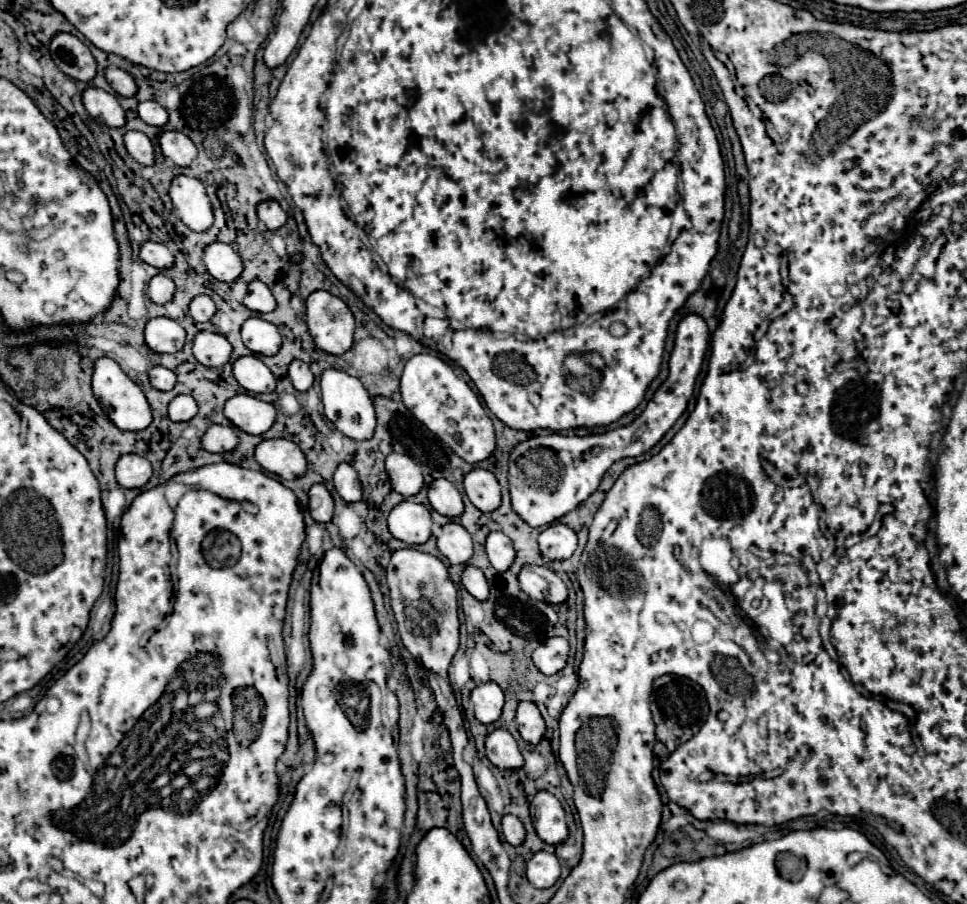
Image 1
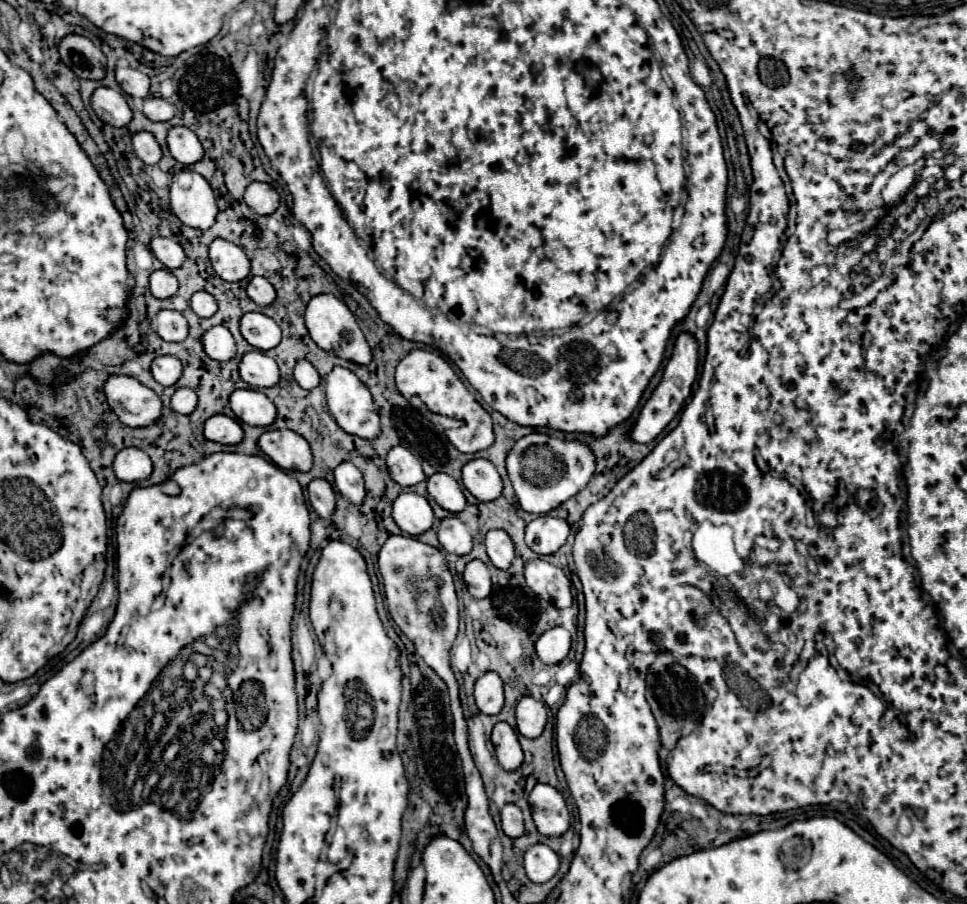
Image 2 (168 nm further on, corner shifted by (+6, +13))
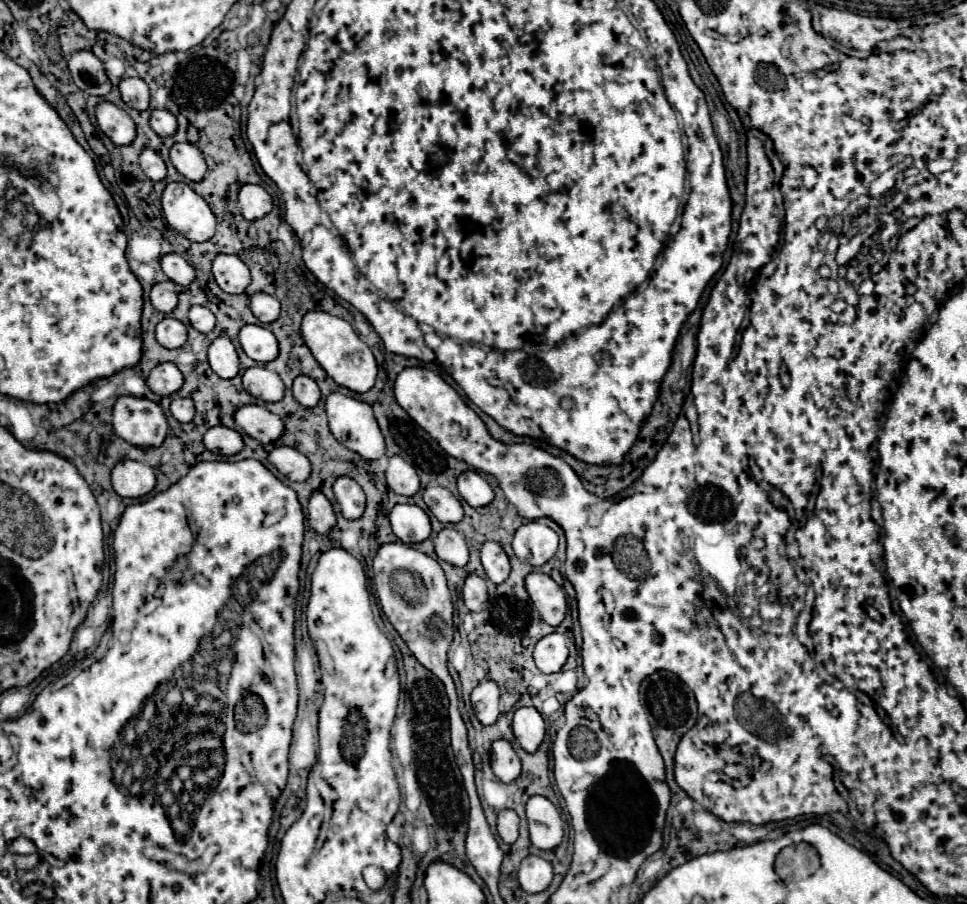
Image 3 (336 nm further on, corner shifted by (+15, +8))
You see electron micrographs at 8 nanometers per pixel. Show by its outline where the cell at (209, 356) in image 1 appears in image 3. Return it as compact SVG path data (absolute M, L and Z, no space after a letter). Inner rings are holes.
M218 337L208 347L208 363L212 371L222 379L232 379L240 371L240 359L238 353L228 337Z

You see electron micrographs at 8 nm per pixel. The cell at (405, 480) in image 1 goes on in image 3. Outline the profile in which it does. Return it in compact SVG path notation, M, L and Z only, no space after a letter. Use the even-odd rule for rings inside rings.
M398 455L390 459L390 465L386 469L386 481L392 491L406 497L412 497L420 489L420 479L416 475L416 469Z

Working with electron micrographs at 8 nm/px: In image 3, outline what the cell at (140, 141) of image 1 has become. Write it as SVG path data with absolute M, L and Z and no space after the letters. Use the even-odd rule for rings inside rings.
M144 149L142 151L140 167L146 173L146 177L152 179L152 181L162 181L166 177L166 163L164 163L164 159L152 149Z

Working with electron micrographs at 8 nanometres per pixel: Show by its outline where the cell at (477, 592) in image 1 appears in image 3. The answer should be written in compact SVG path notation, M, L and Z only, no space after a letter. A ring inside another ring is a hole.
M468 575L466 583L462 587L462 597L466 607L472 613L478 613L484 609L484 603L488 601L488 589L486 589L486 581L480 579L478 575Z

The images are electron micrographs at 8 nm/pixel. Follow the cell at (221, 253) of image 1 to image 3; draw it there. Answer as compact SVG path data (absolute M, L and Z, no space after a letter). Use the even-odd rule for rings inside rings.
M222 253L216 255L212 273L214 273L214 279L220 285L220 289L230 295L244 293L252 281L250 269L236 255L222 255Z

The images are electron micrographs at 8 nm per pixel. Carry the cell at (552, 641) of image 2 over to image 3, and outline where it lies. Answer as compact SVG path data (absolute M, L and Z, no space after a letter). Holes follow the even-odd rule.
M550 633L536 643L534 661L542 673L556 673L568 659L568 639L562 633Z

